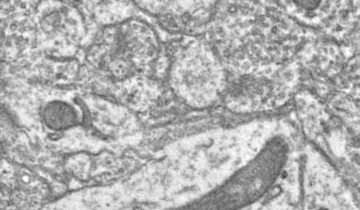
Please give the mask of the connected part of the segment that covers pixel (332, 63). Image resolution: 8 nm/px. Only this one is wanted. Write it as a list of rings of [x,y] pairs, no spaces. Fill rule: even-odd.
[[[304,27],[304,41],[317,40],[316,63],[321,74],[333,80],[344,67],[340,44],[326,39],[318,29]]]

